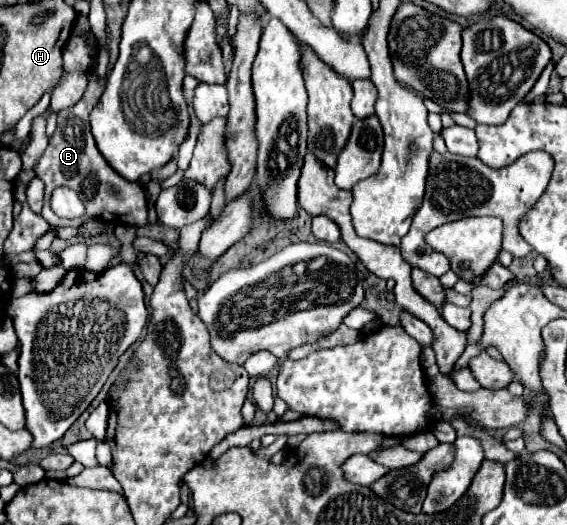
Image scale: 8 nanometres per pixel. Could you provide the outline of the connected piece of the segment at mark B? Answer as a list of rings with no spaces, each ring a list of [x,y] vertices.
[[[96,77],[94,81],[88,83],[84,97],[76,105],[58,113],[56,133],[50,137],[50,143],[48,143],[44,155],[40,157],[38,165],[34,167],[36,175],[46,183],[46,203],[44,203],[42,217],[48,215],[48,201],[50,201],[52,189],[66,185],[80,195],[80,199],[86,205],[88,217],[98,217],[112,225],[144,227],[148,223],[144,187],[140,183],[130,183],[124,177],[120,177],[116,171],[112,171],[110,165],[100,155],[100,151],[94,143],[94,137],[90,133],[88,113],[94,109],[100,95],[104,93],[104,89],[106,89],[106,77]]]

